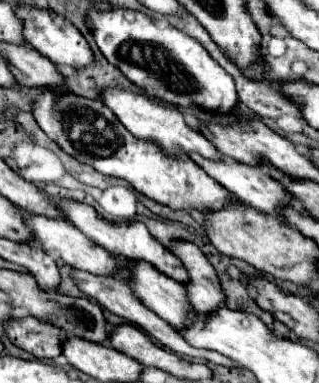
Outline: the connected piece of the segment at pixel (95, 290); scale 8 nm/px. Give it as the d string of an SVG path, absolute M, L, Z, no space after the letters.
M71 268L71 278L73 278L73 282L77 284L77 288L79 288L85 296L89 296L91 300L99 302L99 304L101 304L103 308L107 308L109 312L113 312L113 314L125 318L127 322L137 324L145 334L149 334L153 340L157 340L161 346L169 348L171 352L181 354L181 356L189 356L189 358L197 358L197 360L209 360L209 362L221 364L221 366L237 366L235 362L231 362L227 356L223 356L223 354L219 354L219 352L213 352L213 350L197 350L197 348L193 348L191 344L187 344L187 342L179 336L179 332L177 332L175 328L171 328L167 322L163 322L163 318L159 318L153 310L149 310L147 306L143 306L143 304L133 296L133 292L129 290L129 286L127 286L121 278L97 276L97 274L93 276L93 274L87 274L85 270L75 270L75 268Z

